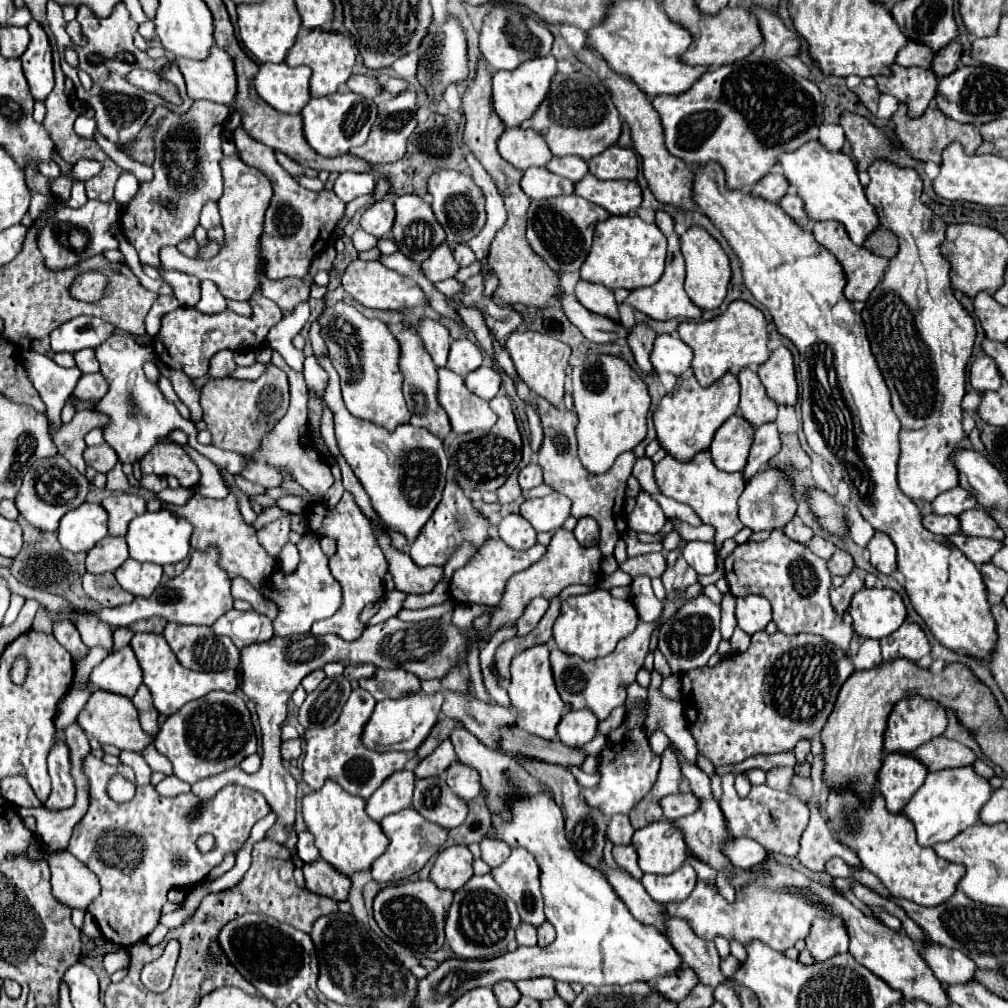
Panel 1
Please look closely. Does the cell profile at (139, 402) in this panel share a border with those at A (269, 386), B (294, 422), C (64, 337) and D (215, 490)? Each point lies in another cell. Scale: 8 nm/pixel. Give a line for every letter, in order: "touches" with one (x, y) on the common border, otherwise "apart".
A: touches (229, 449)
B: touches (248, 465)
C: touches (103, 342)
D: touches (204, 455)

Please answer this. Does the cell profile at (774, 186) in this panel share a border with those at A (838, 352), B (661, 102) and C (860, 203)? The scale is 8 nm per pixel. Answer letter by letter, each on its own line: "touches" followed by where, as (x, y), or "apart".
A: touches (762, 197)
B: touches (762, 177)
C: touches (785, 177)

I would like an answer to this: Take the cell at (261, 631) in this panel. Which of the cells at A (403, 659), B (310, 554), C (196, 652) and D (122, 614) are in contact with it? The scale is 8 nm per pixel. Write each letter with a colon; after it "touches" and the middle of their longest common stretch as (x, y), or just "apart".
A: touches (257, 642)
B: touches (272, 627)
C: touches (226, 636)
D: touches (221, 616)

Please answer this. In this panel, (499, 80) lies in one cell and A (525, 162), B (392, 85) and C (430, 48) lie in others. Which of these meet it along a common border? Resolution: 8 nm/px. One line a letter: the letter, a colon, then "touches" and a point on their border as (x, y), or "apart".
A: touches (514, 126)
B: apart
C: apart

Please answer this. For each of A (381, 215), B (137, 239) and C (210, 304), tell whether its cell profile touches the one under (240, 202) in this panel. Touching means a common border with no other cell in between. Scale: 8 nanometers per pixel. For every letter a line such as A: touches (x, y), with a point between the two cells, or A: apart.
A: apart
B: touches (222, 178)
C: touches (216, 286)

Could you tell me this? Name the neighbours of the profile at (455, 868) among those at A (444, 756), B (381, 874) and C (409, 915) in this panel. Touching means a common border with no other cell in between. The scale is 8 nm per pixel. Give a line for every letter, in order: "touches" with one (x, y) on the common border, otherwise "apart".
A: apart
B: touches (439, 852)
C: touches (438, 886)

